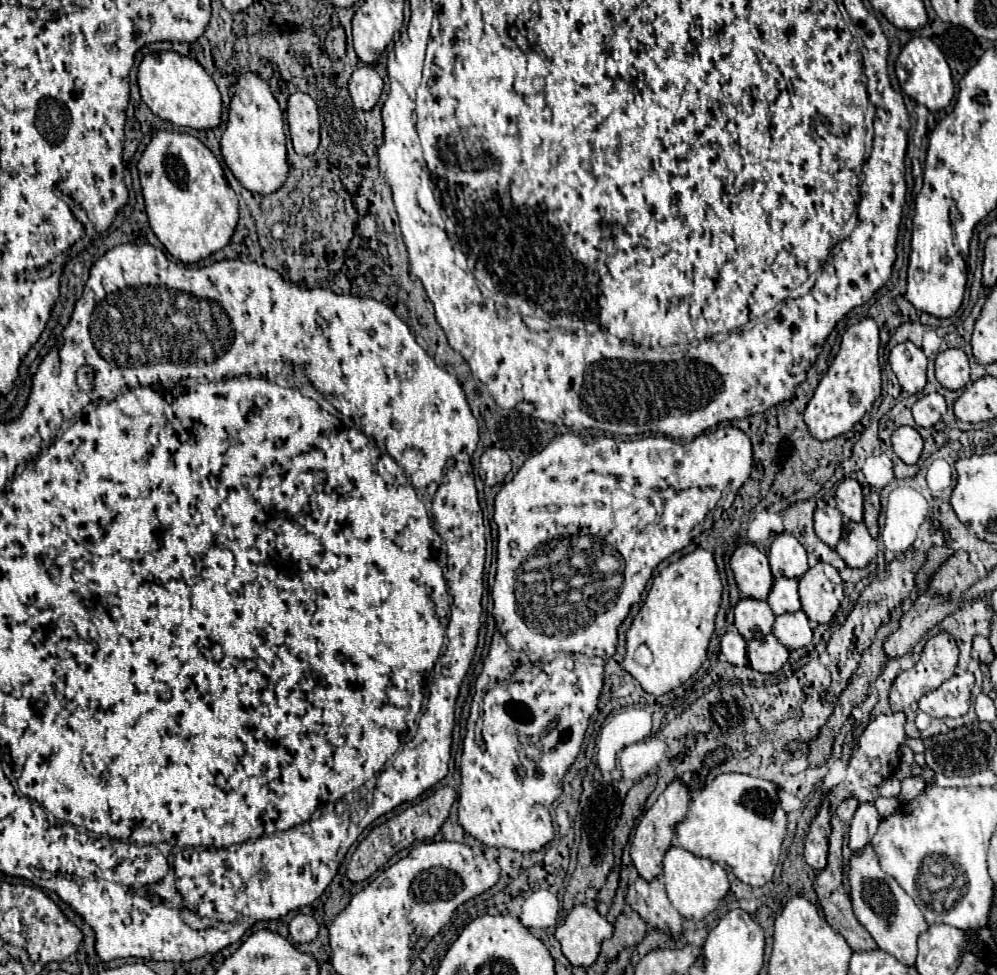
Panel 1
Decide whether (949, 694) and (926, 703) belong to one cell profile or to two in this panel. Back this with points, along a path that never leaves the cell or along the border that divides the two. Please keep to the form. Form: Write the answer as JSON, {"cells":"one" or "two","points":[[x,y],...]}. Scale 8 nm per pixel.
{"cells":"one","points":[[945,706]]}

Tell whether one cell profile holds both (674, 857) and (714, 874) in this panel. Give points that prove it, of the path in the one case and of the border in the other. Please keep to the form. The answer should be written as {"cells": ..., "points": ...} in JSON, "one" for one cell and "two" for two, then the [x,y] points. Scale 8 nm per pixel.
{"cells":"one","points":[[713,874]]}

